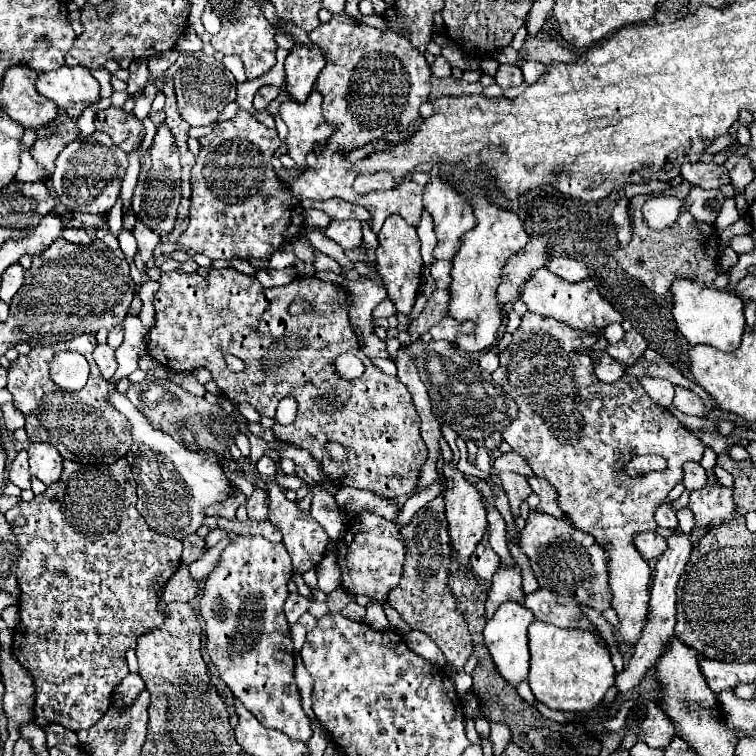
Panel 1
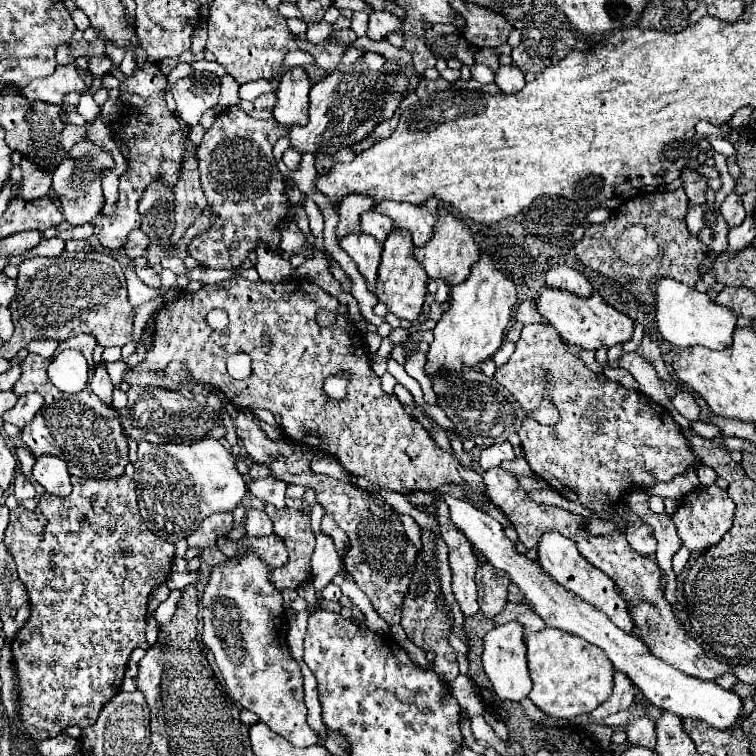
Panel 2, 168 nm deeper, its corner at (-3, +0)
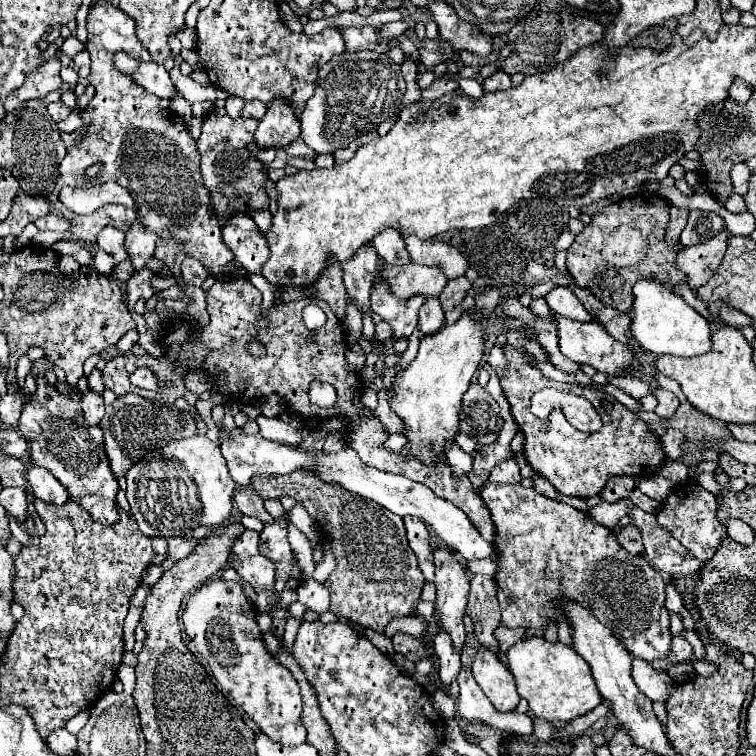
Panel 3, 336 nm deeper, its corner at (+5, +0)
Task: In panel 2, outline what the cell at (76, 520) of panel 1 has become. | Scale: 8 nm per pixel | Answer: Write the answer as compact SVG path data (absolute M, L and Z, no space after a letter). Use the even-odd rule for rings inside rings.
M122 474L120 478L110 478L110 480L78 478L78 476L74 476L74 478L76 478L76 480L72 480L74 490L70 496L42 496L38 506L34 508L34 512L28 512L22 504L18 504L14 510L10 510L10 524L4 532L4 542L8 544L8 548L14 556L18 578L26 586L28 598L30 598L30 618L18 630L18 634L12 642L12 654L14 654L14 666L18 672L18 686L20 686L20 722L24 724L24 728L32 740L54 738L60 734L62 728L72 726L72 724L86 728L86 726L92 726L96 722L102 706L112 696L118 694L120 684L122 684L124 674L126 674L126 662L128 662L132 650L134 648L146 650L150 646L146 642L146 636L144 636L148 598L154 592L154 588L158 588L160 584L164 584L168 580L172 564L174 564L176 542L160 540L152 532L148 532L148 528L144 528L144 522L140 520L138 500L136 500L136 482L132 478L128 478L126 474Z

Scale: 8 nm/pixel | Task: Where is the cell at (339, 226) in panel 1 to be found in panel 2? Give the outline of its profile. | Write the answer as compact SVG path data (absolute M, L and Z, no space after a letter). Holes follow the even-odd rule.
M352 232L352 234L346 234L344 238L340 238L340 248L344 248L352 256L352 260L358 264L360 274L366 278L368 290L374 292L382 244L366 232Z

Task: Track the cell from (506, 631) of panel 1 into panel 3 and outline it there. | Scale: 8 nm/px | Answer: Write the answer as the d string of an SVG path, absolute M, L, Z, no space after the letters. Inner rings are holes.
M480 648L472 664L472 670L478 686L490 698L492 706L498 712L512 712L518 706L520 696L516 692L516 682L512 680L508 666L500 660L498 654Z

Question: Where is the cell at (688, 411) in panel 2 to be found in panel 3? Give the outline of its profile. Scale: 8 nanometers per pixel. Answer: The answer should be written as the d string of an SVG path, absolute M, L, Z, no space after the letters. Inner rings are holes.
M660 388L654 390L654 398L658 402L658 406L654 408L654 414L658 414L660 418L672 418L678 408L678 398L672 392L660 390Z

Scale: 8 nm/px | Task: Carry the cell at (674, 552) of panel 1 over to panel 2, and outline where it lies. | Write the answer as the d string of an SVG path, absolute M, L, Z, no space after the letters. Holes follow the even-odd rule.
M616 672L614 674L614 694L610 696L610 700L606 700L600 708L592 712L592 718L602 720L608 714L628 710L630 704L634 702L634 696L636 696L636 686L630 680L630 676L626 672Z

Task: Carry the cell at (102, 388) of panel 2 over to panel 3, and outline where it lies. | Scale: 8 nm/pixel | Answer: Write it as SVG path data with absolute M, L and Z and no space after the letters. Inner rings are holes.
M92 390L82 398L82 404L80 404L82 412L84 412L84 420L88 422L88 426L98 426L98 422L102 420L104 416L104 402L102 402L102 396L100 394L94 394Z

